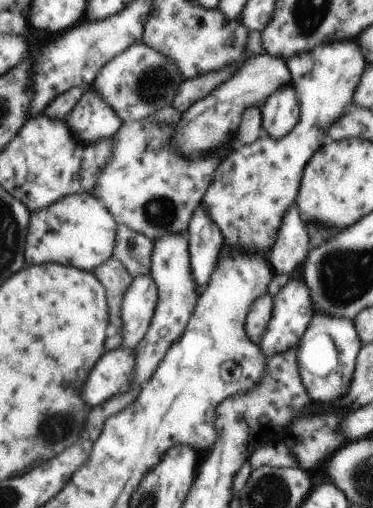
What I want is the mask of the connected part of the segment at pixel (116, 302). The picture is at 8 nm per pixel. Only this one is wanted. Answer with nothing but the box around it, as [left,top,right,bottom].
[93,255,135,335]

